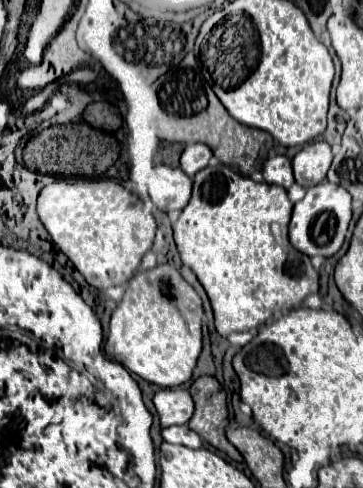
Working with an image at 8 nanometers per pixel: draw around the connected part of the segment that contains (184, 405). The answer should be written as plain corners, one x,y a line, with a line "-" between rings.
164,388
154,394
154,406
160,414
162,428
186,424
194,414
194,402
186,388

